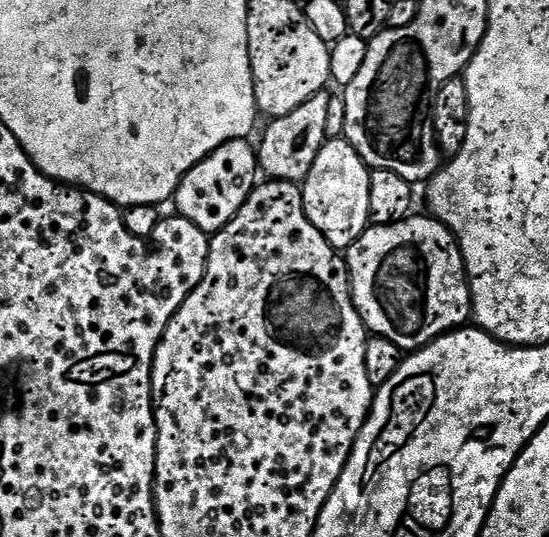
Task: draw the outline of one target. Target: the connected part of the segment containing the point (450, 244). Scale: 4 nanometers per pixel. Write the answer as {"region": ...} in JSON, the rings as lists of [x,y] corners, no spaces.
{"region":[[[412,214],[396,224],[369,226],[361,238],[346,249],[345,259],[351,277],[351,297],[368,333],[388,339],[404,353],[410,354],[423,348],[438,336],[464,327],[472,319],[471,282],[463,265],[463,251],[454,234],[430,215]]]}

